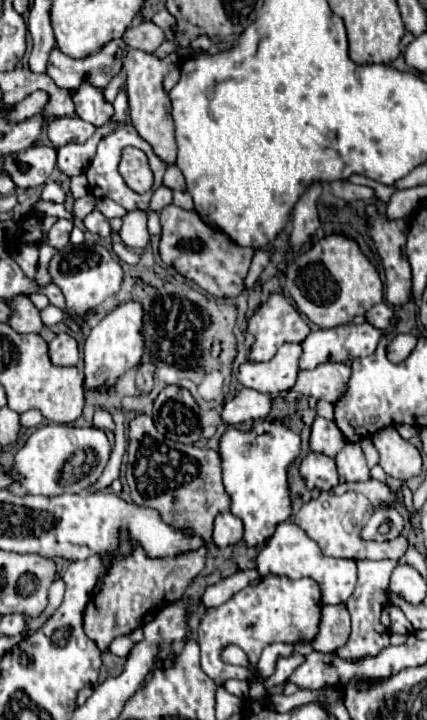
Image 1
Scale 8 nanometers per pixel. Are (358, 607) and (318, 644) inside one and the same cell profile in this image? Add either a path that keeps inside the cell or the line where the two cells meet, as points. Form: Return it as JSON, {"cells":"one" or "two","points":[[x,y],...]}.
{"cells":"two","points":[[336,654],[336,652],[341,647],[343,647],[345,643],[347,643],[349,637],[351,636],[351,618],[346,606]]}

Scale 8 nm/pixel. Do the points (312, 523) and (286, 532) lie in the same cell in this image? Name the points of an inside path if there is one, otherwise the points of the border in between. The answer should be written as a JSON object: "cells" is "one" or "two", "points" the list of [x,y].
{"cells":"two","points":[[290,520],[297,527],[305,531],[317,543],[325,555],[343,559],[354,559],[357,562]]}

